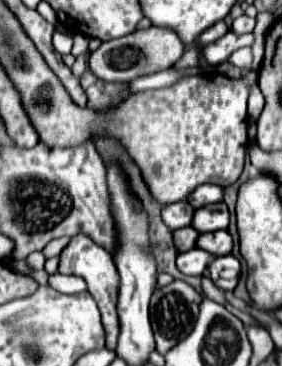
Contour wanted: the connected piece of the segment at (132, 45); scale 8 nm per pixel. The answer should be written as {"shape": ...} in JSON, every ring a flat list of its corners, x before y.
{"shape":[[151,26,145,30,135,30,133,34,103,42,91,54,89,66,91,66,91,72,105,82,129,82,139,76,171,68,183,56,183,52,185,52,185,44,177,36,177,32,173,32,171,28]]}

